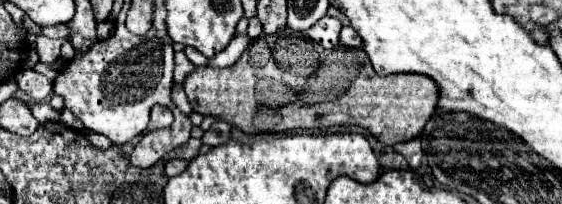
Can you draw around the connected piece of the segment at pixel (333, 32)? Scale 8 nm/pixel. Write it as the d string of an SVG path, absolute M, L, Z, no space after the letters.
M323 17L323 19L319 19L319 23L315 23L315 27L311 27L309 31L307 31L307 35L315 41L315 43L319 43L319 45L323 45L325 49L333 49L333 47L337 47L337 43L339 43L339 31L341 31L341 23L339 23L339 19L333 19L333 17Z

